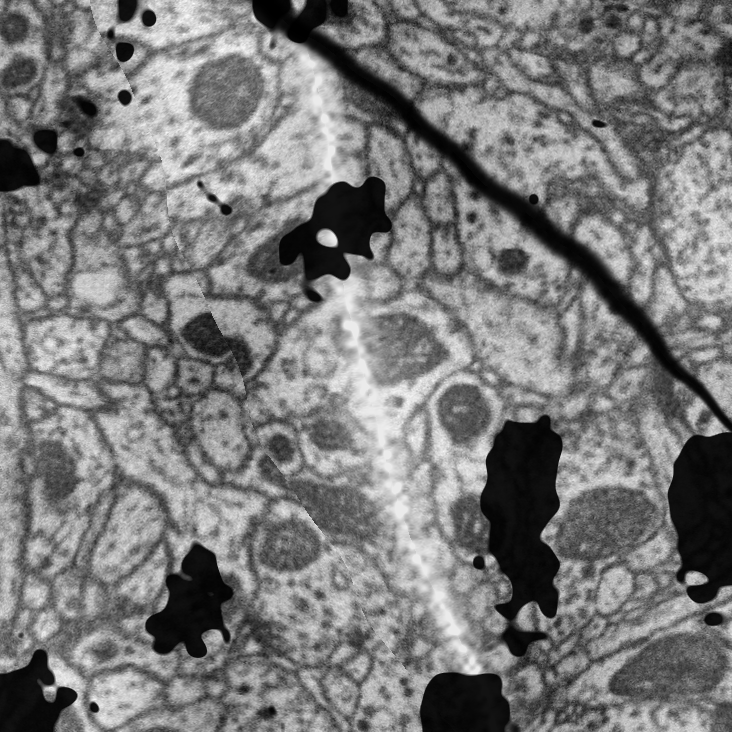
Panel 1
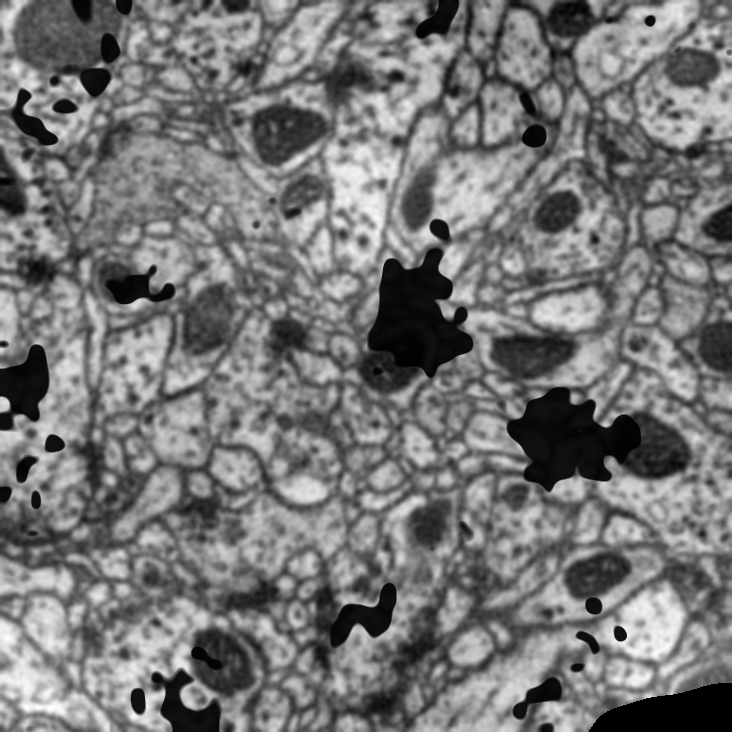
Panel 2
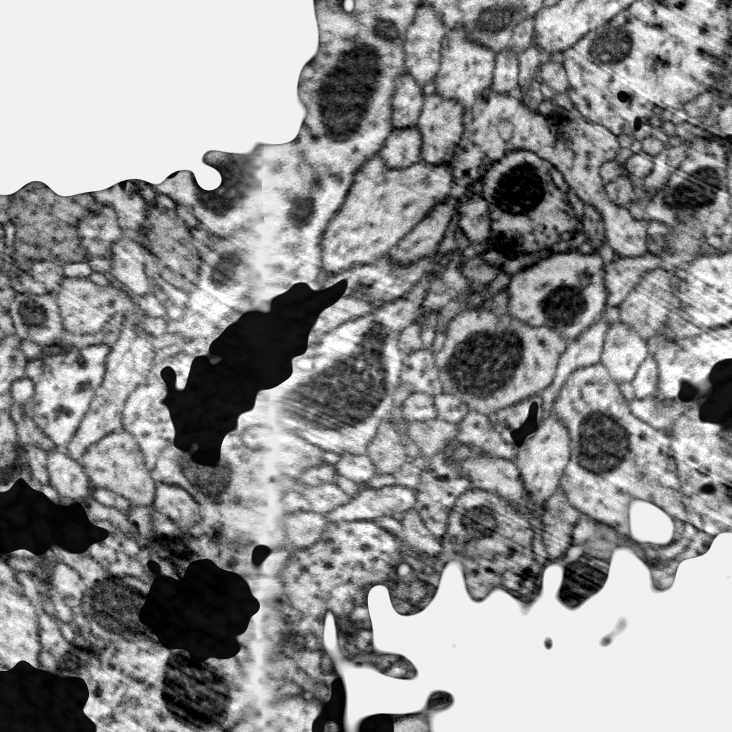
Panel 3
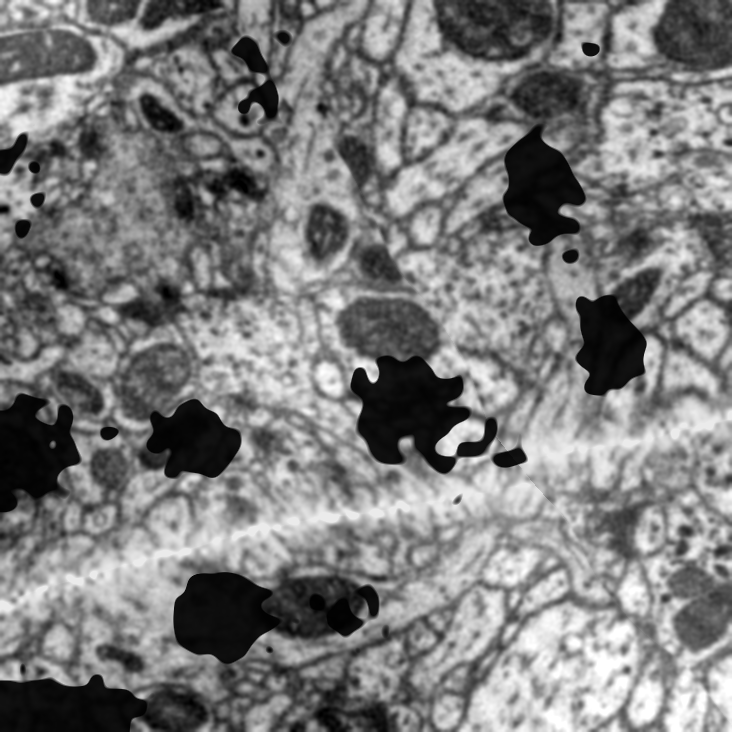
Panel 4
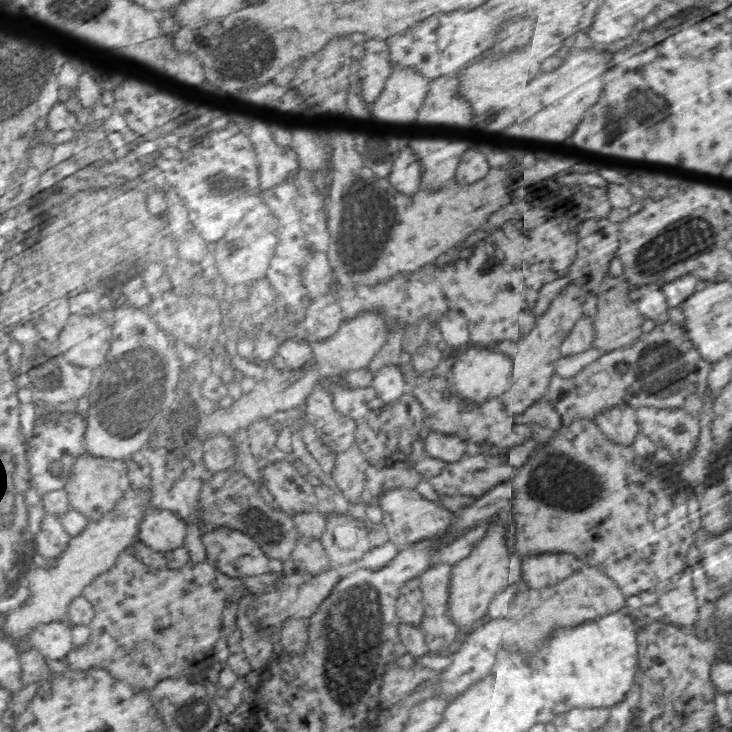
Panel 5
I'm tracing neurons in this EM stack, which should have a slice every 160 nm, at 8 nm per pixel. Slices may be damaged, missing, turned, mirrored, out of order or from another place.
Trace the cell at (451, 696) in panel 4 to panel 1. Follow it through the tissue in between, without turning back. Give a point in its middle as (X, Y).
(407, 702)

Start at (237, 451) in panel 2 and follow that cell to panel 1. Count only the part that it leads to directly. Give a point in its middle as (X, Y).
(615, 587)

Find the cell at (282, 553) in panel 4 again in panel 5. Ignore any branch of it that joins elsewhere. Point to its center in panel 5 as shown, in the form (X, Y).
(233, 553)

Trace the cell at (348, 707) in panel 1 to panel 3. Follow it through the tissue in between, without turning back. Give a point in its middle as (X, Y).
(571, 581)

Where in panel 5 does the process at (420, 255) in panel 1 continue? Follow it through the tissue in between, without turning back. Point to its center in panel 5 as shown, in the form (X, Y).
(441, 148)

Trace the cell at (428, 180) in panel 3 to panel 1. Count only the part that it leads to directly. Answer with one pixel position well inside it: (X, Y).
(524, 345)

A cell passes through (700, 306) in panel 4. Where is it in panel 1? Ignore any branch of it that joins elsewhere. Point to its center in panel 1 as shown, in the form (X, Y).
(65, 347)

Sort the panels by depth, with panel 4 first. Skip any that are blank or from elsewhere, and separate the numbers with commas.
4, 5, 2, 3, 1

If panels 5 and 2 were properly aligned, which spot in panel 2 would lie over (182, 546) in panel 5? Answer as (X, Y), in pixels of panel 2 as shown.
(263, 475)

